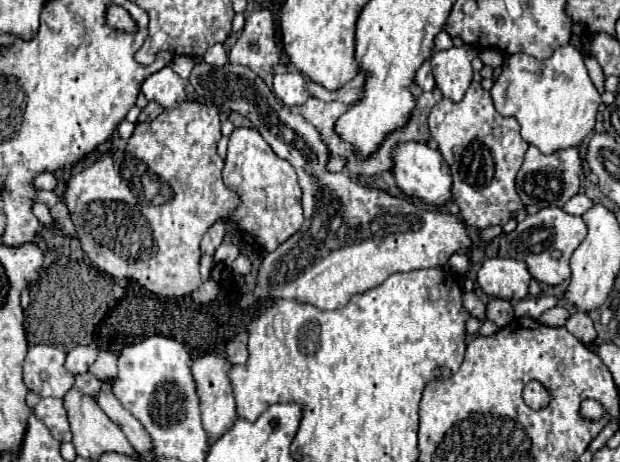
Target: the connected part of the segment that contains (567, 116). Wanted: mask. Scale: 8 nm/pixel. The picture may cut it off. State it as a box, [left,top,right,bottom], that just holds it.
[491,43,601,155]

